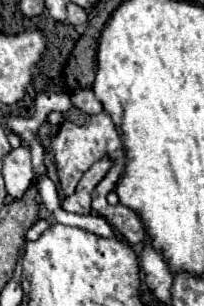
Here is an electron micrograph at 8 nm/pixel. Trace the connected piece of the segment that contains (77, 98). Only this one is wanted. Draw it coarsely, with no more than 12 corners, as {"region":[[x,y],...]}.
{"region":[[78,89],[70,95],[74,107],[94,115],[102,105],[92,89]]}

